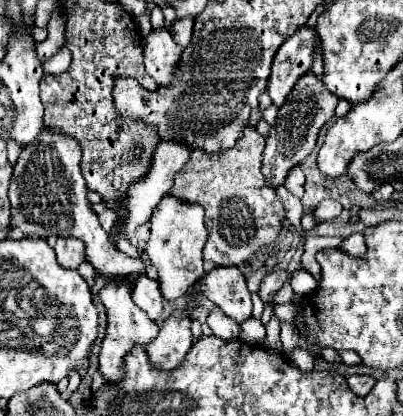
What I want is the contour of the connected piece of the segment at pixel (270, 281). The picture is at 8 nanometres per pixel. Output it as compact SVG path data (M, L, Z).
M276 269L276 271L268 273L268 275L262 279L262 283L260 283L260 291L258 291L262 303L264 303L264 305L272 305L272 303L274 303L274 301L272 301L274 293L276 293L286 281L288 281L288 273L286 273L286 271Z

